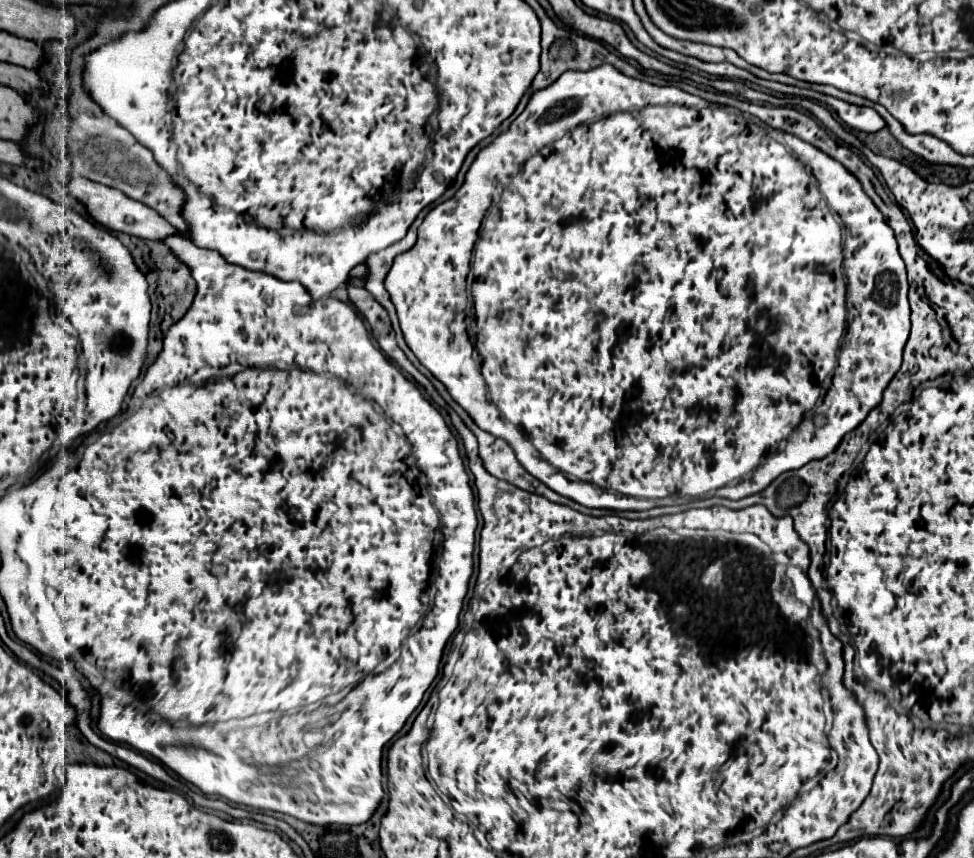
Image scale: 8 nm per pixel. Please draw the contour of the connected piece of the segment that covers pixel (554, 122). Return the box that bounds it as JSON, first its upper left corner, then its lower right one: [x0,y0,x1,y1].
[384,64,910,511]

